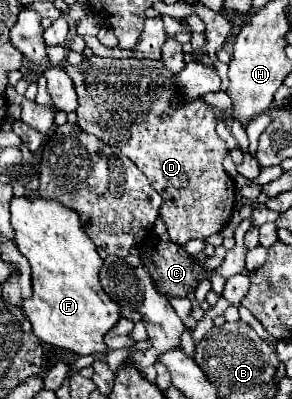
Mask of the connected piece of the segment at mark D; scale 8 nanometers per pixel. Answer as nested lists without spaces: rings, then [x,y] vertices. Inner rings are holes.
[[[90,56],[80,64],[64,64],[66,74],[72,78],[78,94],[78,126],[92,136],[98,136],[104,144],[116,144],[150,180],[154,190],[164,198],[160,206],[160,218],[166,224],[166,232],[172,242],[186,244],[192,238],[208,238],[222,232],[232,218],[236,202],[236,184],[224,172],[222,160],[226,156],[226,144],[216,134],[216,112],[202,98],[184,104],[178,110],[168,108],[172,86],[172,74],[166,70],[162,60],[112,60]]]

